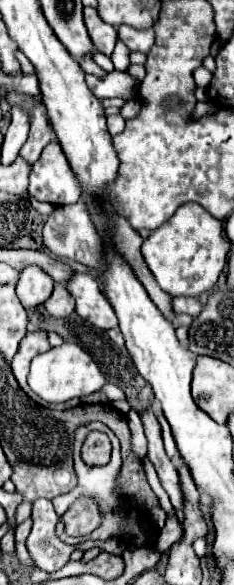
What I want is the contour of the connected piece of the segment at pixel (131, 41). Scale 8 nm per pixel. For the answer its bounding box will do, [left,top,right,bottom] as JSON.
[119,25,155,53]

